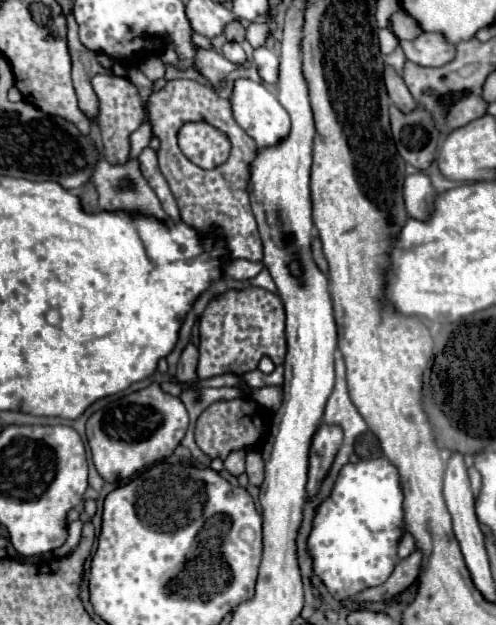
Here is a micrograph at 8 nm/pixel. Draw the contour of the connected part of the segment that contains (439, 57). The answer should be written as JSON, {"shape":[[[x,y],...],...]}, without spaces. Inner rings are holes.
{"shape":[[[432,32],[432,34],[422,34],[416,40],[400,40],[400,46],[406,54],[408,60],[420,64],[420,66],[444,66],[448,64],[454,54],[456,46],[446,40],[444,34]]]}

